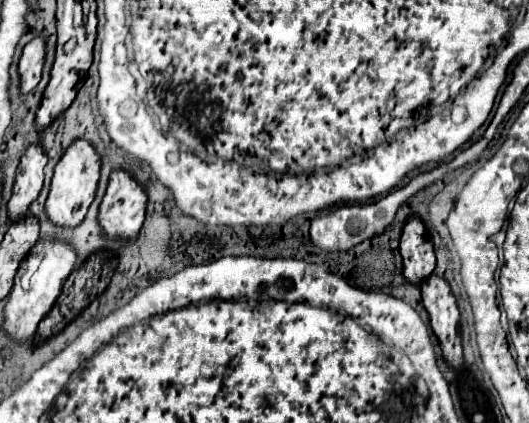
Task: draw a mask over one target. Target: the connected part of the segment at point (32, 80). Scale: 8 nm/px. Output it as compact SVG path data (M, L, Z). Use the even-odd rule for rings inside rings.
M38 37L24 47L20 63L18 63L22 95L28 95L38 85L40 73L42 73L42 63L44 63L44 39Z

